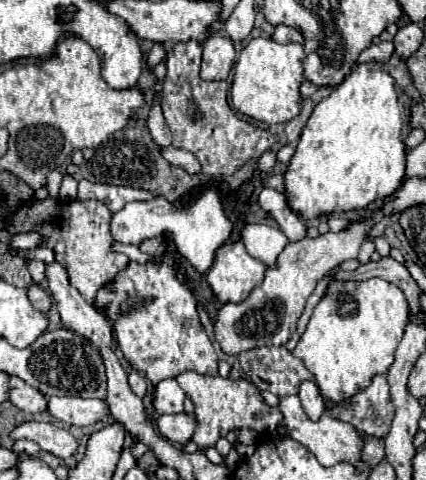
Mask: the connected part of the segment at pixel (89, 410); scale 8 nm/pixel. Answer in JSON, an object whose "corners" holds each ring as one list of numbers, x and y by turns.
{"corners":[[47,397,47,411,67,425,85,427,107,415,107,403,81,397]]}

